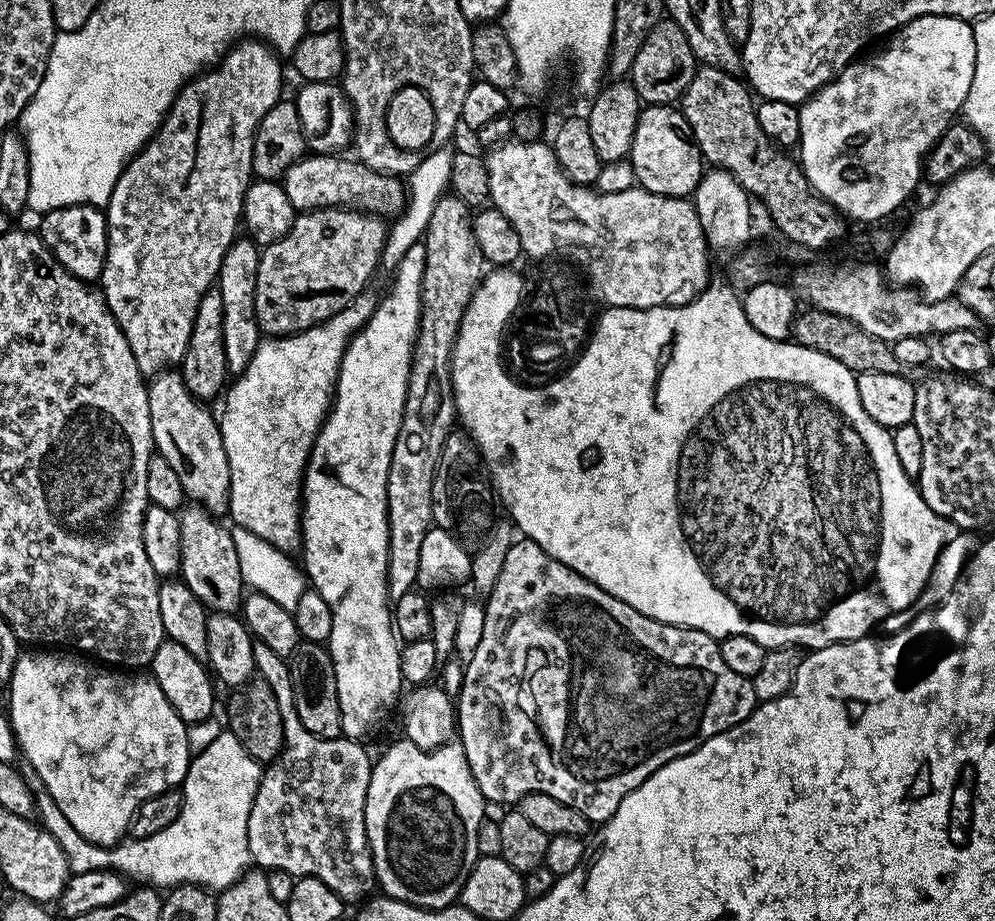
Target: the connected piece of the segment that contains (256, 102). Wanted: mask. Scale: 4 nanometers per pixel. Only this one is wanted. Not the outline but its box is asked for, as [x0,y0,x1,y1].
[98,38,284,378]

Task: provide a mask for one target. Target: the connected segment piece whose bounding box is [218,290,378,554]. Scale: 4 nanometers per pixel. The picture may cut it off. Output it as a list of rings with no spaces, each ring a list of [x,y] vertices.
[[[365,290],[358,294],[358,298],[354,298],[354,302],[342,306],[342,310],[338,310],[338,314],[326,318],[321,324],[316,324],[313,328],[296,332],[292,336],[261,339],[258,350],[254,350],[254,358],[250,358],[250,366],[246,366],[246,370],[239,373],[239,375],[231,381],[230,387],[223,397],[223,400],[225,399],[224,413],[219,413],[218,423],[220,433],[222,434],[222,442],[226,446],[226,458],[230,462],[230,498],[228,499],[227,515],[229,517],[232,516],[231,523],[233,525],[245,527],[246,530],[250,530],[250,533],[265,539],[271,546],[276,547],[284,553],[292,554],[295,548],[297,551],[302,544],[302,489],[304,486],[304,467],[308,465],[308,459],[312,453],[316,435],[320,433],[321,428],[323,428],[324,419],[328,416],[329,408],[332,407],[332,402],[336,395],[336,379],[338,378],[338,370],[340,369],[342,358],[344,357],[344,351],[348,349],[348,343],[351,342],[353,336],[355,336],[357,332],[362,331],[366,326],[366,322],[374,314],[377,303],[378,296],[375,296],[372,290]]]

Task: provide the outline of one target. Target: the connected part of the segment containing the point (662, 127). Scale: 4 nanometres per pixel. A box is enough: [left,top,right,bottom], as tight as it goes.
[630,103,706,197]

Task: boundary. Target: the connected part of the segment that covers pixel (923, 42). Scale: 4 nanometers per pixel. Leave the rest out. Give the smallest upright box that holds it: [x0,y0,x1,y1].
[799,16,976,222]

